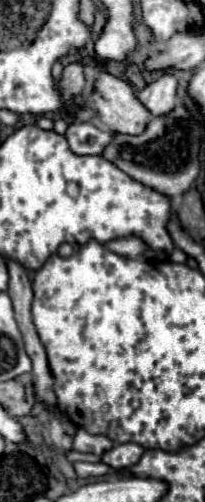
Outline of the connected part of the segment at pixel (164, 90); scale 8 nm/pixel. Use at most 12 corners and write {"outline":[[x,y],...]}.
{"outline":[[164,73],[136,93],[154,117],[176,105],[176,77]]}

